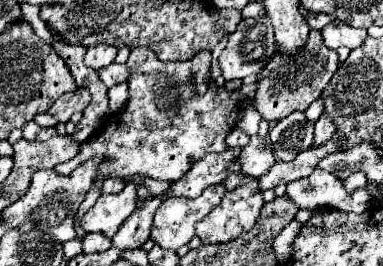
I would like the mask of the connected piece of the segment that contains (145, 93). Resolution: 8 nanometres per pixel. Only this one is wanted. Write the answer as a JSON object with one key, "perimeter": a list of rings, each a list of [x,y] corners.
{"perimeter":[[[137,46],[131,50],[129,60],[125,64],[129,68],[129,102],[119,112],[117,116],[109,116],[107,124],[93,134],[89,140],[81,144],[81,152],[63,164],[55,166],[57,174],[69,174],[75,170],[81,162],[101,156],[103,162],[97,168],[97,176],[107,176],[107,178],[119,178],[125,180],[129,176],[149,176],[153,180],[167,180],[167,182],[177,182],[185,172],[195,164],[195,160],[201,160],[203,156],[211,152],[223,152],[227,150],[225,146],[225,136],[229,130],[235,128],[237,116],[239,116],[239,102],[237,102],[237,92],[229,92],[225,88],[219,88],[215,82],[209,84],[205,96],[195,96],[191,94],[191,64],[189,62],[161,62],[149,48]]]}

